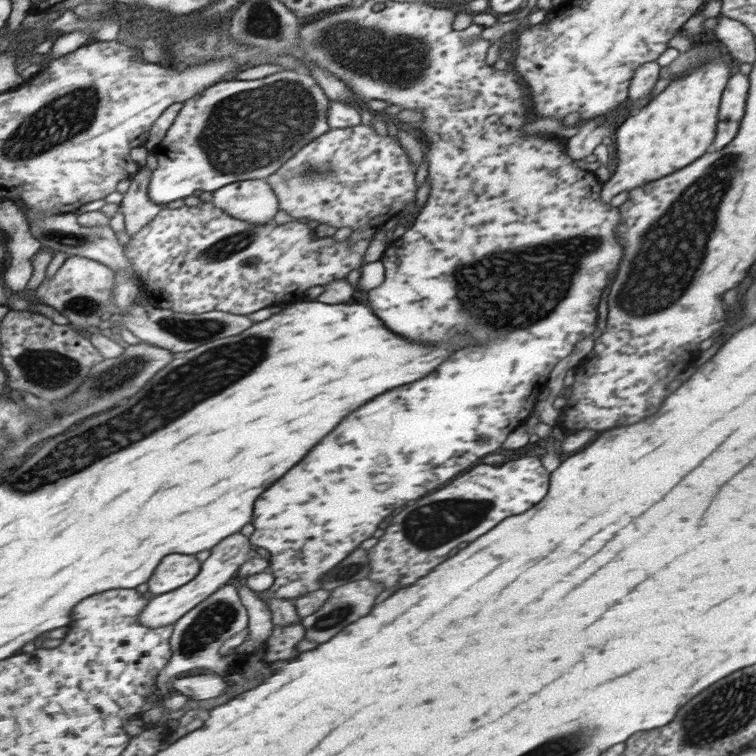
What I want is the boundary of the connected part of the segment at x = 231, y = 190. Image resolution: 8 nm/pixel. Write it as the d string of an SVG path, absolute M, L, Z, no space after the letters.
M267 178L233 182L212 193L212 202L229 216L253 224L267 224L279 212L279 198Z

